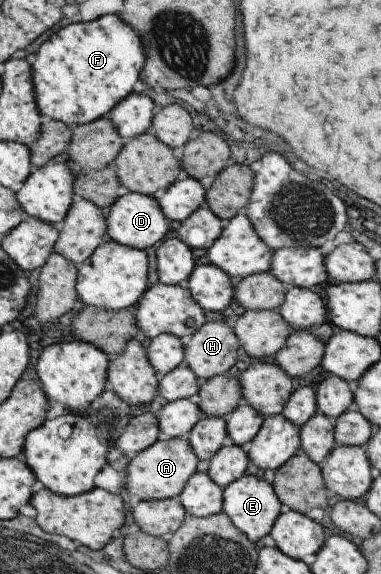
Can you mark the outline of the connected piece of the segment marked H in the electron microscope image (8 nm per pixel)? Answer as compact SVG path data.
M225 320L205 323L184 340L184 365L193 370L198 384L223 375L237 364L239 338Z

